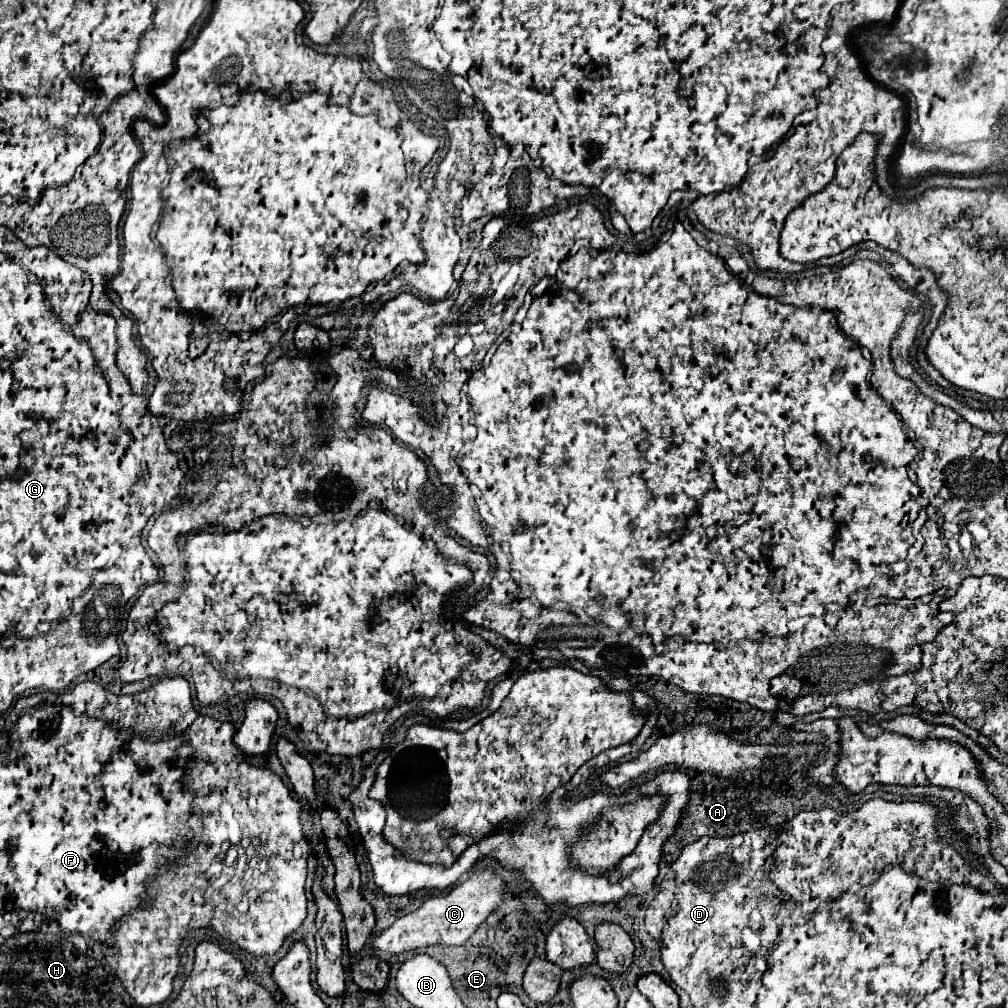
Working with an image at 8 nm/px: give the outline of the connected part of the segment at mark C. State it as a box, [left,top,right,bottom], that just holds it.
[373,866,505,954]

